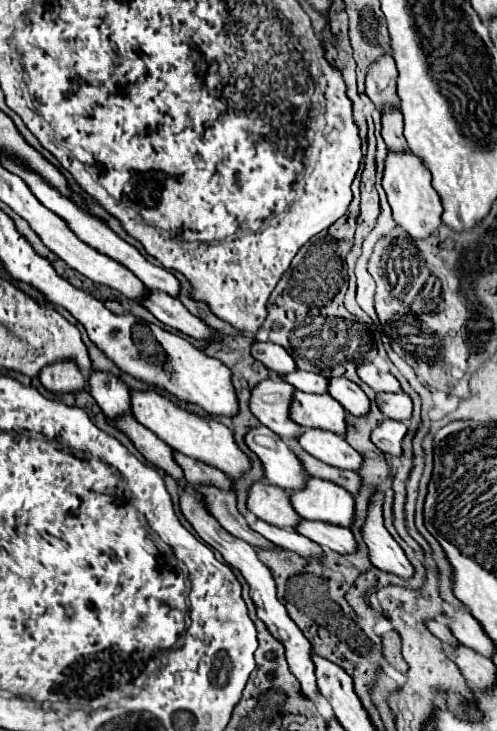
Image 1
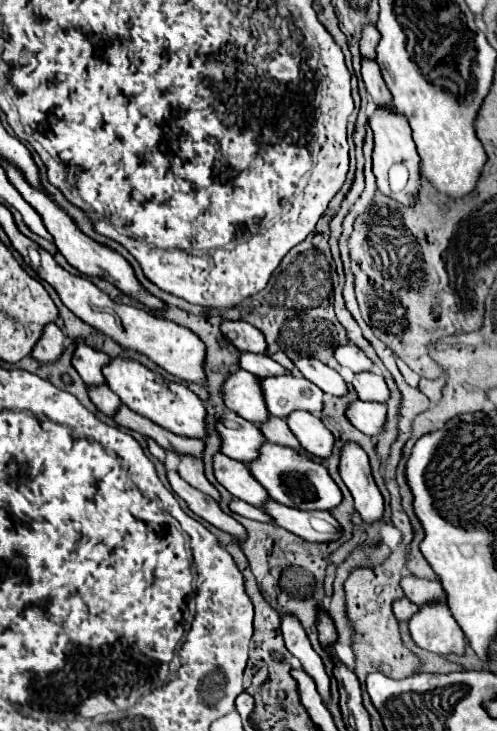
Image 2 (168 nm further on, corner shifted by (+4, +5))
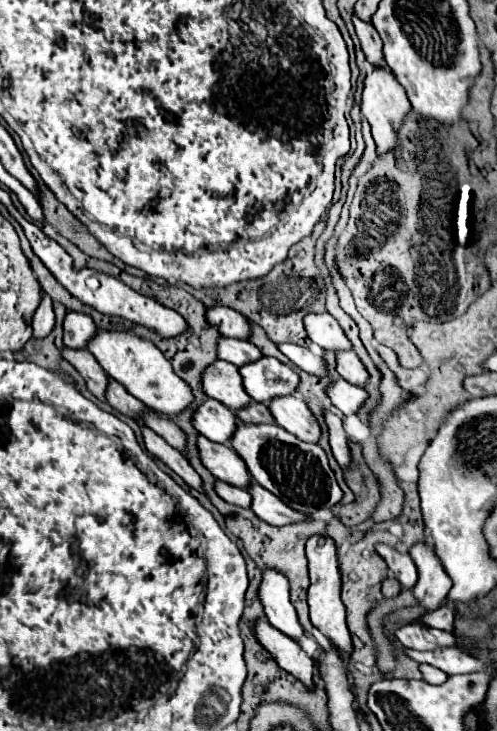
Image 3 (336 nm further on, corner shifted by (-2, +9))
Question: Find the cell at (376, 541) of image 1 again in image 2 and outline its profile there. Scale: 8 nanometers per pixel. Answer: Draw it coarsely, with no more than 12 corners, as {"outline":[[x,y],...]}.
{"outline":[[348,441],[340,477],[364,523],[382,519],[384,499],[372,479],[368,455]]}

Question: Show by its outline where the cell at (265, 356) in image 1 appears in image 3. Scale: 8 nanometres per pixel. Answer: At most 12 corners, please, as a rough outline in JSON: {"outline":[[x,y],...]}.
{"outline":[[212,307],[208,321],[222,333],[248,341],[252,323],[234,309]]}

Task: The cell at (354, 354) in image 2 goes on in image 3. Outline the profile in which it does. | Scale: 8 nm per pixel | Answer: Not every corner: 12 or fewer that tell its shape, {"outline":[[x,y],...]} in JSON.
{"outline":[[328,313],[306,315],[312,343],[352,351],[350,339]]}

